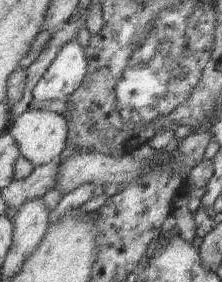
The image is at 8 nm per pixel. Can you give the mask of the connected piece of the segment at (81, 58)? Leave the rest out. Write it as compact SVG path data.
M78 39L70 41L59 50L32 89L34 100L62 101L82 84L87 73L87 60L85 49L78 42Z

